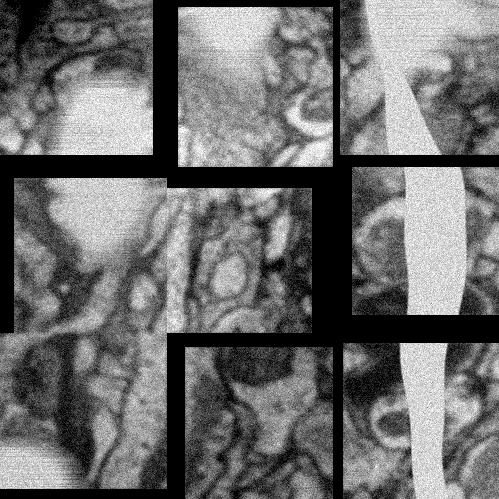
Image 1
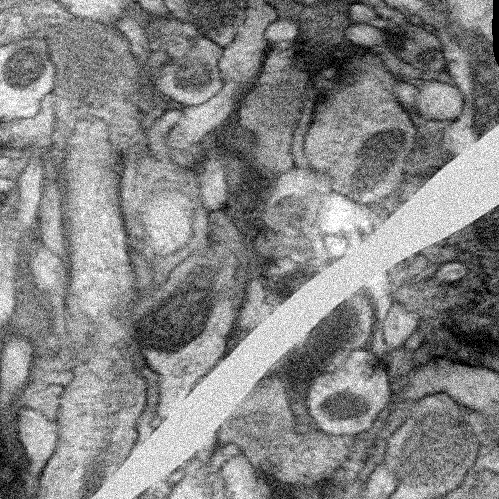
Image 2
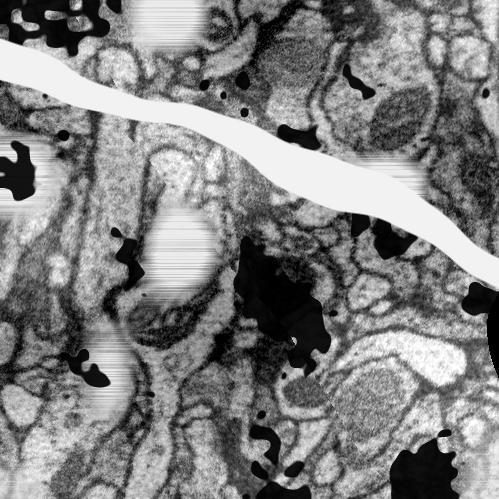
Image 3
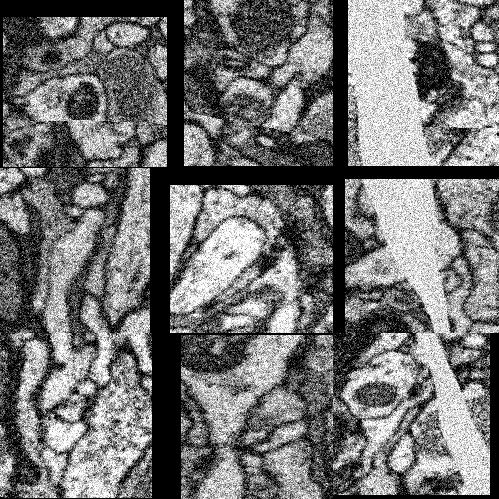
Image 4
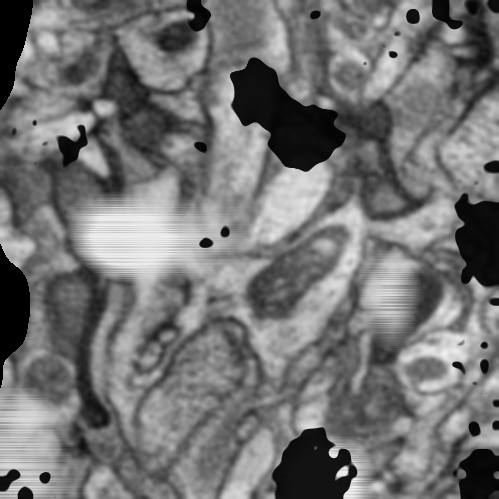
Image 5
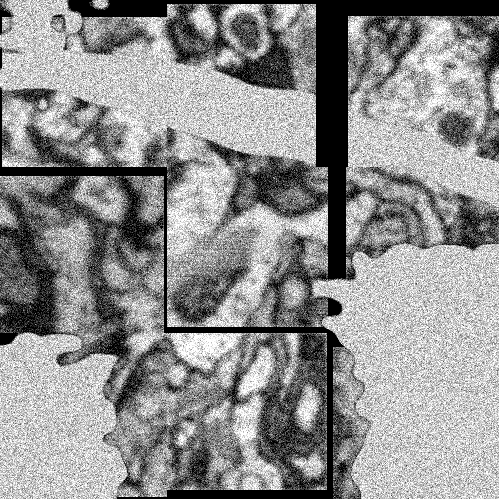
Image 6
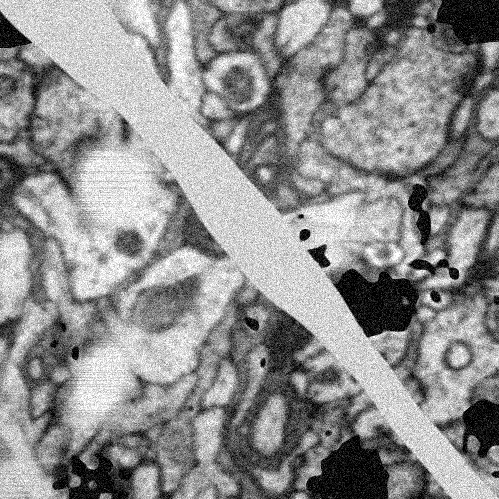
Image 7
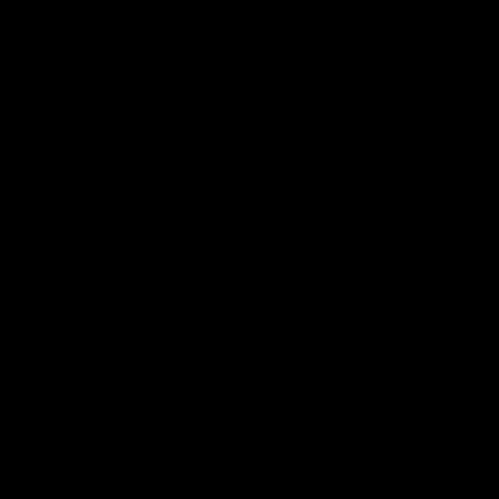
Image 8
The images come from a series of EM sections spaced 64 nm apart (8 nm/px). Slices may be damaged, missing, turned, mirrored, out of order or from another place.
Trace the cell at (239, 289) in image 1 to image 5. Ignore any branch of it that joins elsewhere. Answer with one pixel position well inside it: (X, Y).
(287, 202)

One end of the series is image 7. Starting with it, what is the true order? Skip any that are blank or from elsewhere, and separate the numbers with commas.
7, 6, 5, 4, 3, 2, 1

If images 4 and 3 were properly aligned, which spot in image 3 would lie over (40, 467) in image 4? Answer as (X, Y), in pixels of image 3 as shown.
(1, 432)

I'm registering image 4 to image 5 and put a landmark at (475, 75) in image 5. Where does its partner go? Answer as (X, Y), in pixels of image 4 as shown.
(435, 89)

